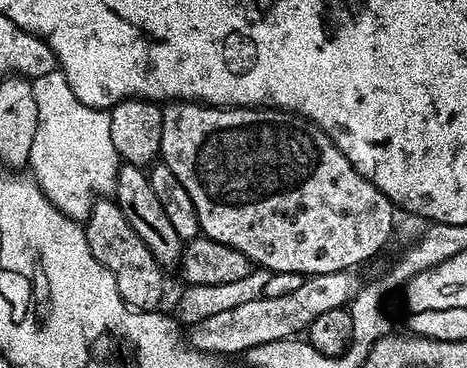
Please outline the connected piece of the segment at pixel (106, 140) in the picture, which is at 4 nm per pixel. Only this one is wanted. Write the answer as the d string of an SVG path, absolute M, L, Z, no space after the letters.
M60 71L33 78L30 86L32 95L36 95L38 118L28 162L29 172L38 179L46 177L46 198L61 213L76 222L85 222L99 200L113 194L118 174L120 158L116 147L112 147L112 131L108 131L109 112L80 103Z

